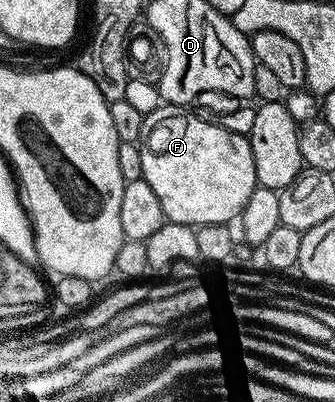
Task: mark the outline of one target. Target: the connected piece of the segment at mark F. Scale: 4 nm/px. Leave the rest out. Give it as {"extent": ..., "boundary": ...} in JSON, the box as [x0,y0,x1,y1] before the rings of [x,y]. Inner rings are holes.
{"extent":[139,105,258,224],"boundary":[[[161,105],[156,111],[144,116],[144,138],[139,144],[144,180],[150,189],[154,189],[154,193],[158,193],[167,222],[228,224],[232,218],[241,214],[247,199],[258,186],[251,142],[243,135],[230,133],[219,122],[199,119],[188,111],[191,110]]]}

